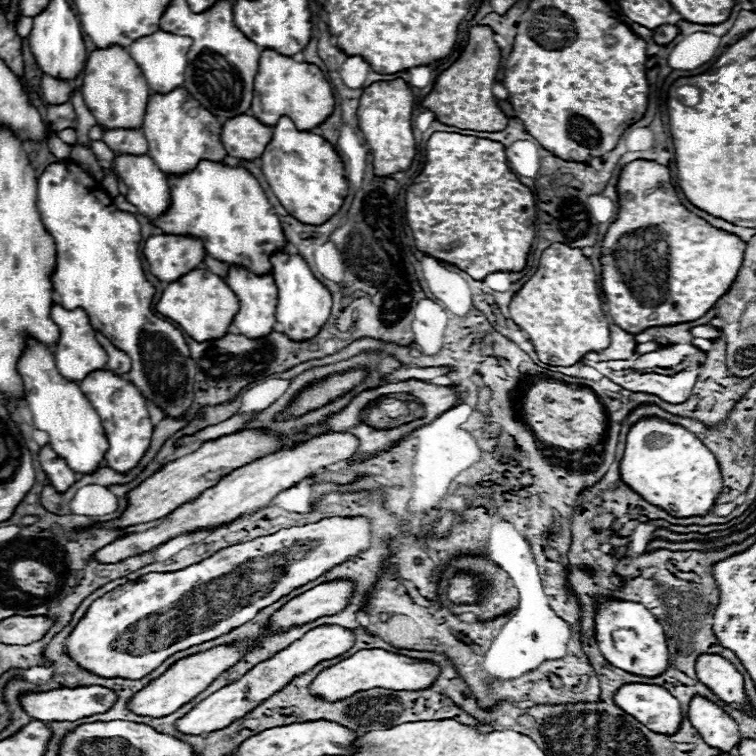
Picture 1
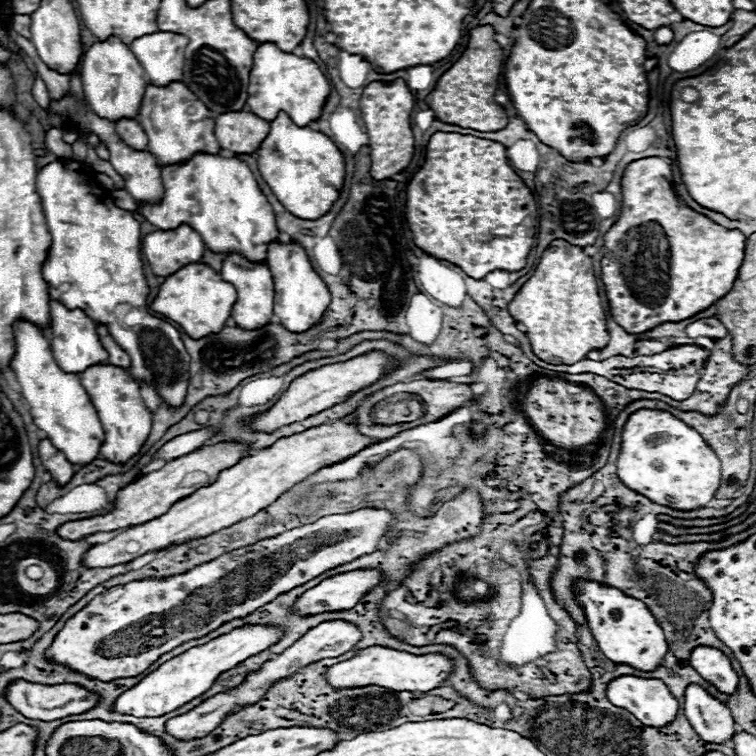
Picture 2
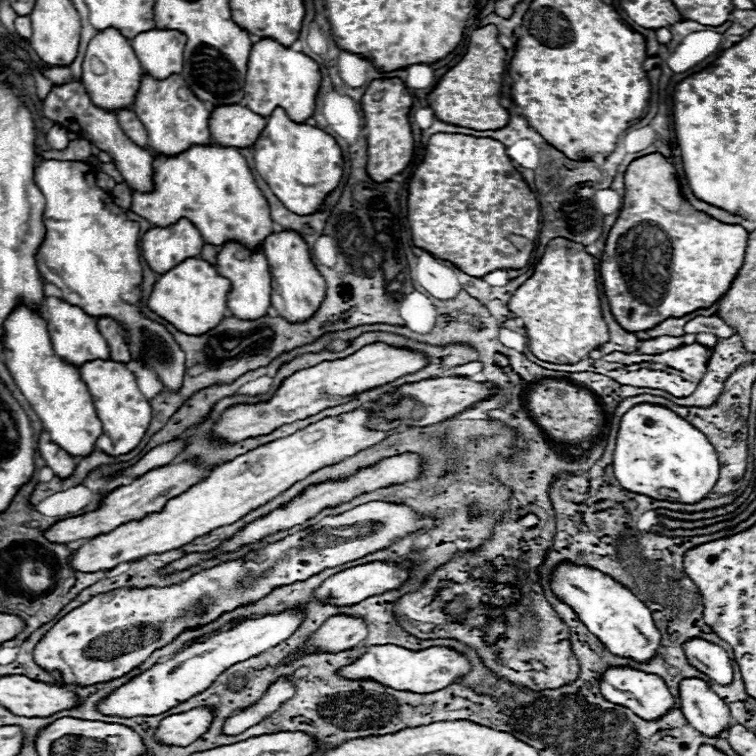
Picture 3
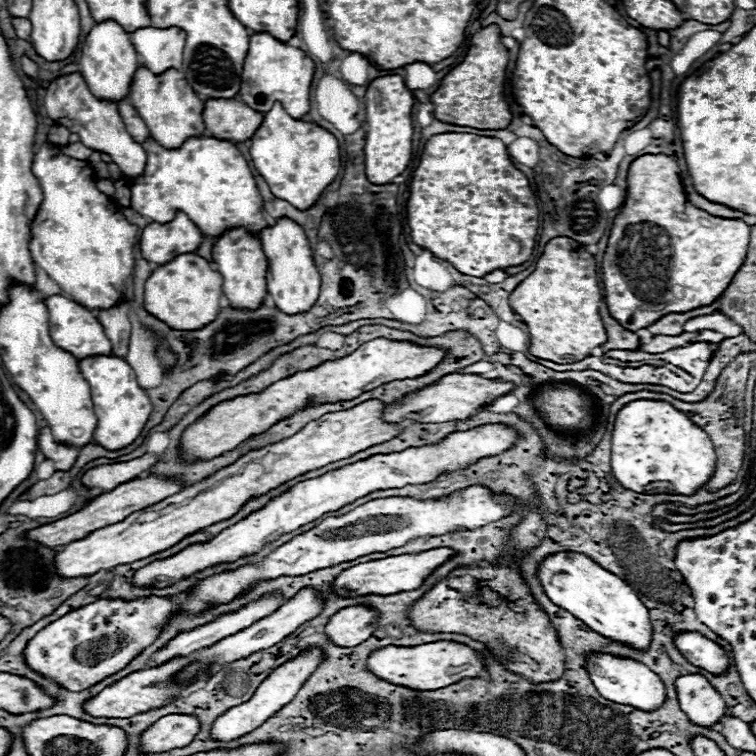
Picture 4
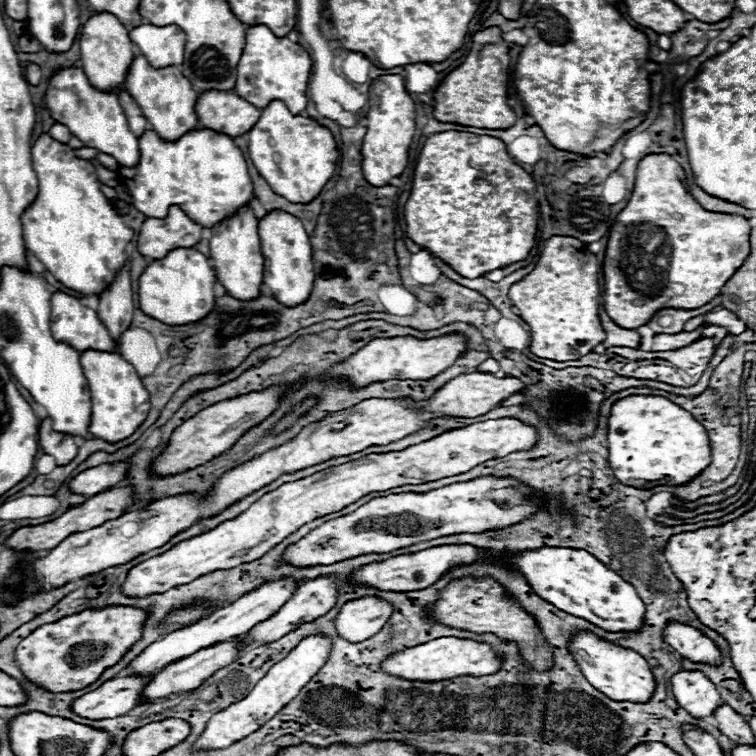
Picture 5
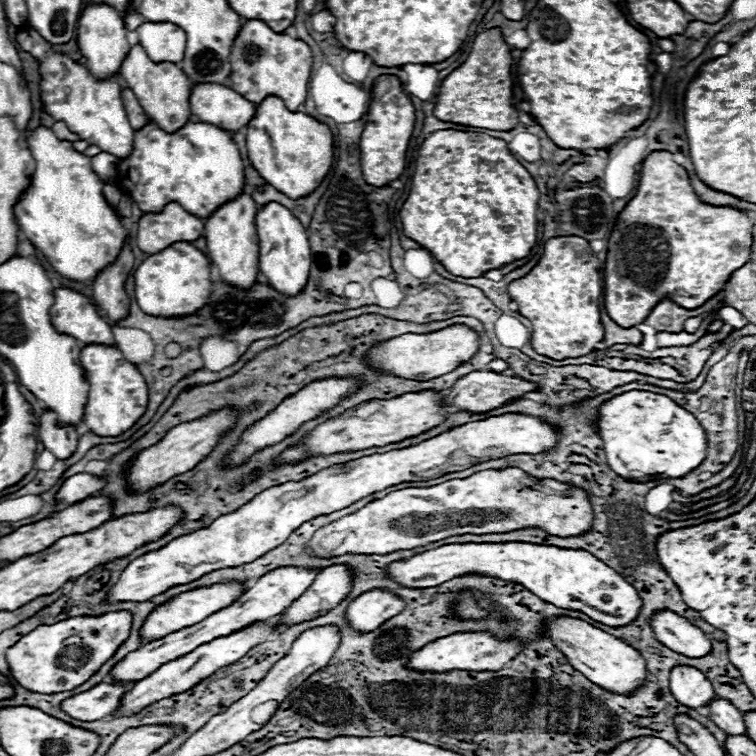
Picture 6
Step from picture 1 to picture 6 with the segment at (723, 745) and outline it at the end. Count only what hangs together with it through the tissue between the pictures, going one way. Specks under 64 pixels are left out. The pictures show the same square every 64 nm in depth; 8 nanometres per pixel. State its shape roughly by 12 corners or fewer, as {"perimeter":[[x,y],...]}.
{"perimeter":[[676,666],[670,692],[694,710],[716,698],[710,680],[700,670]]}

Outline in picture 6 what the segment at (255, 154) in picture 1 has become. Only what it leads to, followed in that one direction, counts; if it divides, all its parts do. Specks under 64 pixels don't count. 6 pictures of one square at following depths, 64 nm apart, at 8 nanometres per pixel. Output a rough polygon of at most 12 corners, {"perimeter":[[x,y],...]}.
{"perimeter":[[198,84],[190,96],[200,122],[238,132],[256,106],[232,88]]}

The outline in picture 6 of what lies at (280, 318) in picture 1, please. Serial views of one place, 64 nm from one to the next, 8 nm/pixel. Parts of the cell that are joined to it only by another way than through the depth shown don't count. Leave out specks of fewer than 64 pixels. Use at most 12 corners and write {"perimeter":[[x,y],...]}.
{"perimeter":[[282,204],[256,214],[260,272],[300,294],[312,264],[306,228]]}

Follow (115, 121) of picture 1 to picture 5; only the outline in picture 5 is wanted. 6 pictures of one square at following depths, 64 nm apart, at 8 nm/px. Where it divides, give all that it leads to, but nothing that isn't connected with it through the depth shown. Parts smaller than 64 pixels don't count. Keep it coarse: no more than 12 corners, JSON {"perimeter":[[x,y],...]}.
{"perimeter":[[106,12],[80,32],[80,62],[94,88],[124,84],[134,60],[128,30]]}

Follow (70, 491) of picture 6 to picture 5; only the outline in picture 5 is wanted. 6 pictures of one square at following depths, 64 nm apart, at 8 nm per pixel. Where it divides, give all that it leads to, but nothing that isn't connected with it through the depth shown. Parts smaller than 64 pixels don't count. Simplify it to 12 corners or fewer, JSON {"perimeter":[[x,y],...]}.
{"perimeter":[[128,462],[100,464],[80,472],[70,488],[98,494],[126,478]]}

